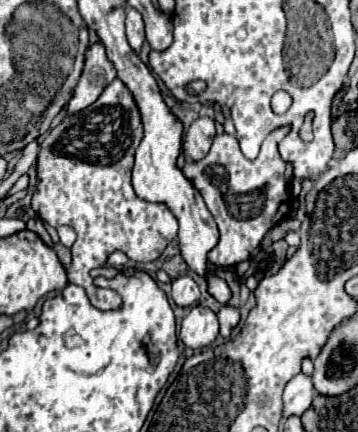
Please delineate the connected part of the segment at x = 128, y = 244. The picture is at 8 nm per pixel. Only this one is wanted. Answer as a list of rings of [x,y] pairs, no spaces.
[[[116,78],[112,84],[108,84],[104,88],[104,92],[100,94],[100,98],[94,104],[90,104],[88,108],[84,108],[82,112],[78,112],[74,116],[66,116],[54,130],[50,130],[44,136],[44,140],[40,144],[40,154],[38,154],[38,164],[36,164],[40,182],[38,182],[36,194],[32,198],[32,208],[46,224],[50,224],[50,226],[68,224],[76,230],[78,238],[76,238],[74,246],[70,248],[72,263],[66,270],[68,282],[82,286],[88,292],[92,306],[96,306],[98,310],[104,310],[104,312],[118,310],[122,306],[122,298],[118,302],[118,296],[116,296],[114,304],[112,302],[102,304],[102,300],[104,300],[102,290],[92,286],[92,278],[88,272],[92,268],[104,266],[108,256],[114,250],[124,252],[134,262],[152,262],[164,252],[164,248],[178,234],[178,220],[170,212],[170,208],[166,204],[146,202],[146,200],[138,198],[132,188],[130,172],[132,172],[132,164],[134,164],[134,152],[136,152],[142,136],[144,136],[142,118],[140,118],[140,110],[136,106],[136,102],[134,102],[134,96],[122,84],[122,80]]]

